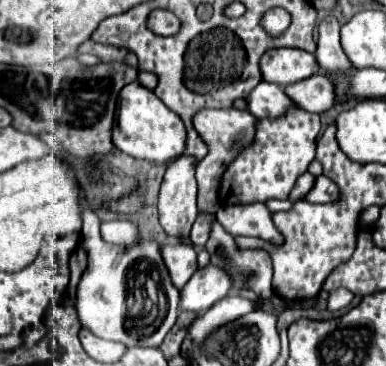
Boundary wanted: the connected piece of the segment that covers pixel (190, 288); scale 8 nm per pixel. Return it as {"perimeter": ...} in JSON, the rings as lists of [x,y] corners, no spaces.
{"perimeter":[[[203,267],[181,291],[181,309],[193,313],[205,313],[213,303],[223,299],[231,289],[231,279],[221,267]]]}

